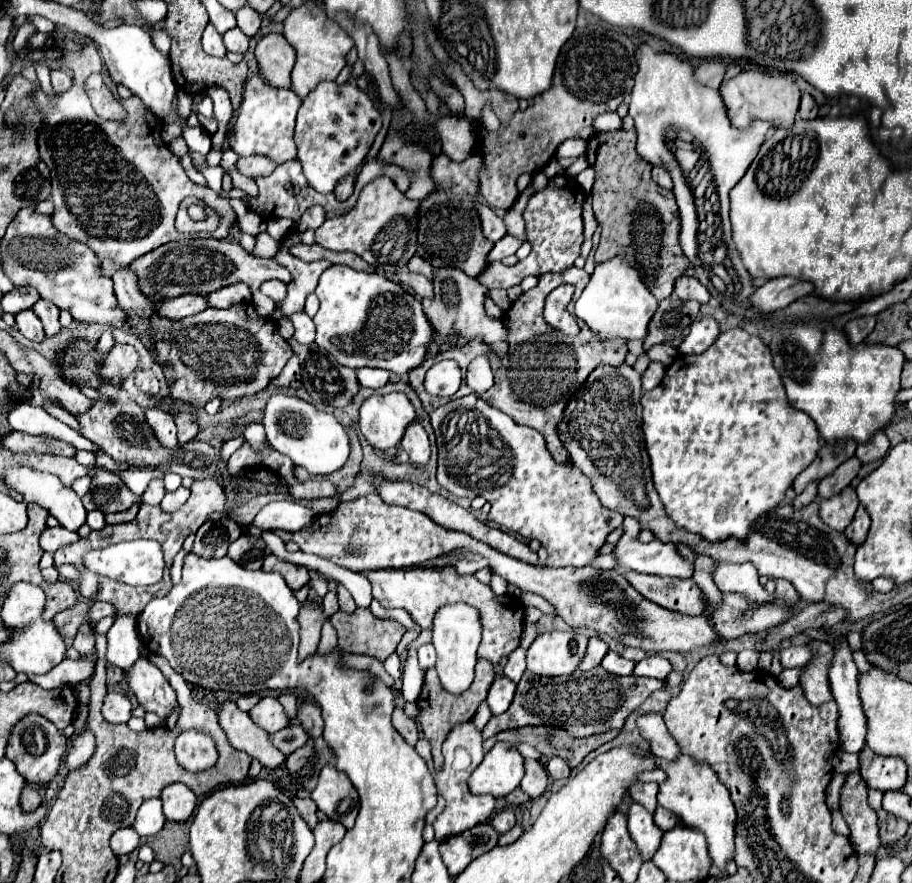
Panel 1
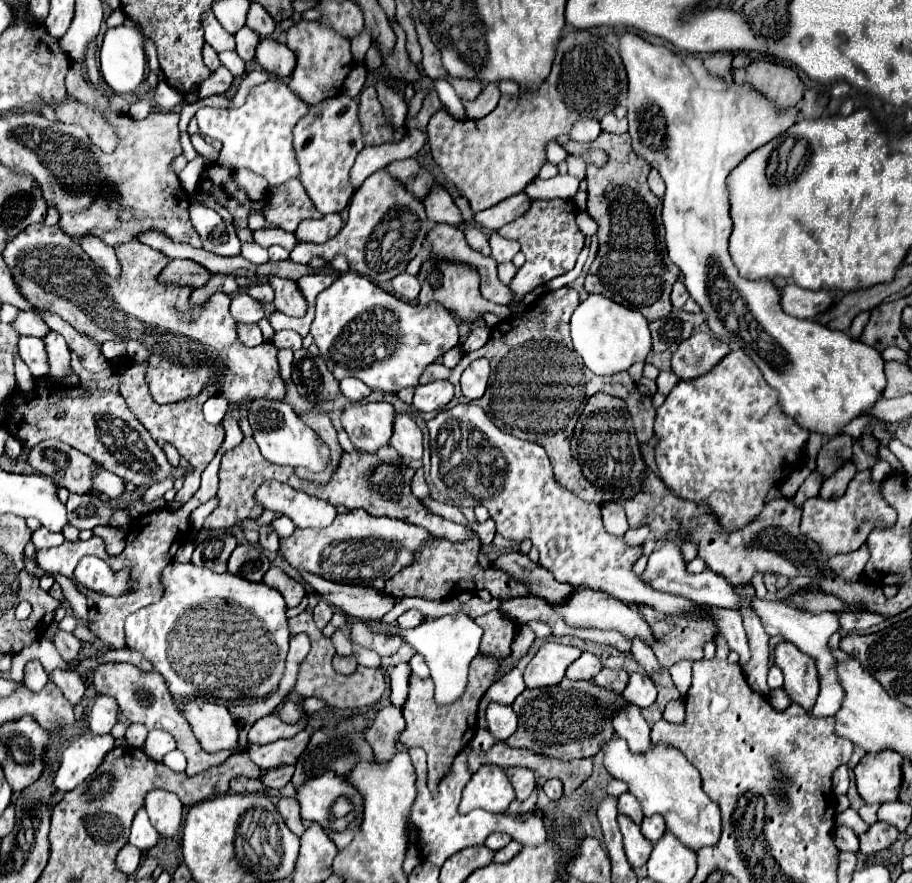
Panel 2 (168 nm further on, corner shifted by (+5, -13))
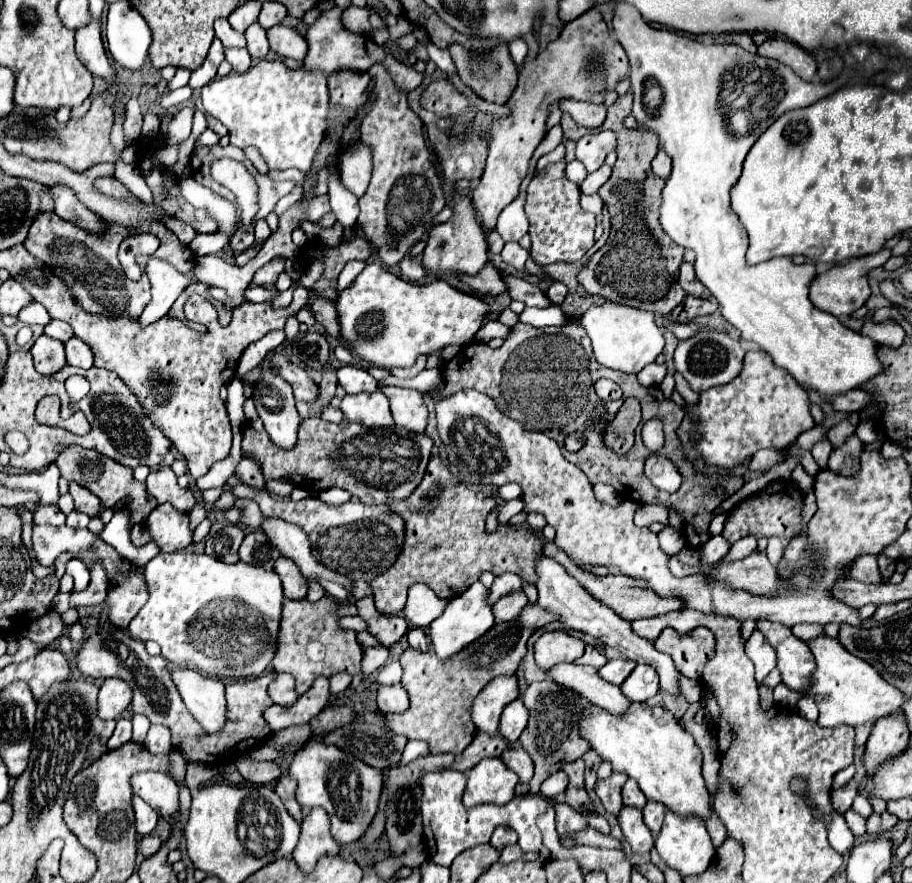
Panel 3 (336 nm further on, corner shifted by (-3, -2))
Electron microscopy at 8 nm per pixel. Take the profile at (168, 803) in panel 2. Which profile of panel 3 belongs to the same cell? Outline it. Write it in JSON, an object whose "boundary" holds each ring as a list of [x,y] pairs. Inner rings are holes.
{"boundary":[[[144,771],[132,775],[132,793],[148,801],[162,817],[174,817],[178,811],[178,783],[166,773]]]}

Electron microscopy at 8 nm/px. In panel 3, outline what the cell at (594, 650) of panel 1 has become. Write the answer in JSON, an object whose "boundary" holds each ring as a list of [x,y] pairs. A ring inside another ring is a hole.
{"boundary":[[[586,645],[586,653],[584,653],[580,659],[576,659],[574,663],[576,663],[576,665],[592,665],[592,667],[600,669],[606,661],[608,661],[608,659],[606,659],[606,657],[604,657],[596,647]]]}

